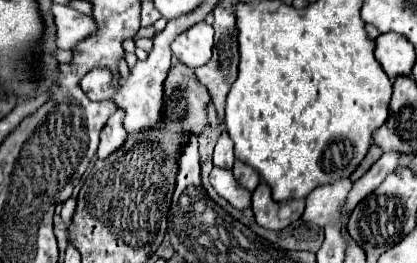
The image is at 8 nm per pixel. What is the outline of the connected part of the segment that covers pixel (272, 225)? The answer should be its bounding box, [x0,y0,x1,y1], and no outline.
[252,182,304,232]

